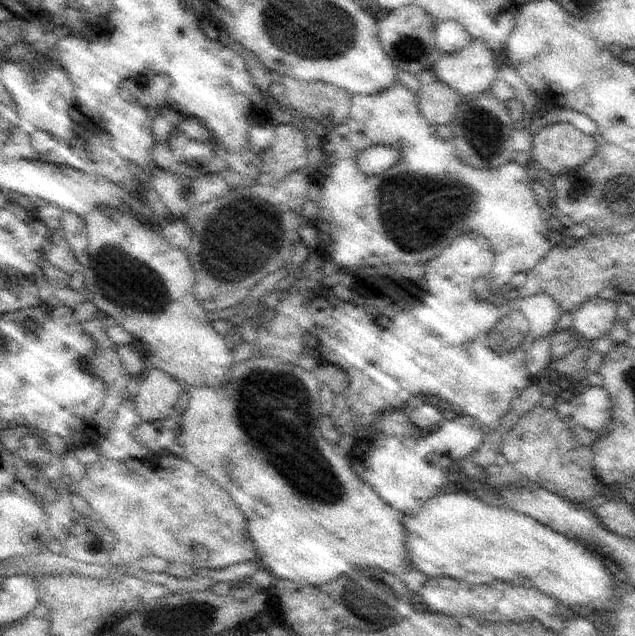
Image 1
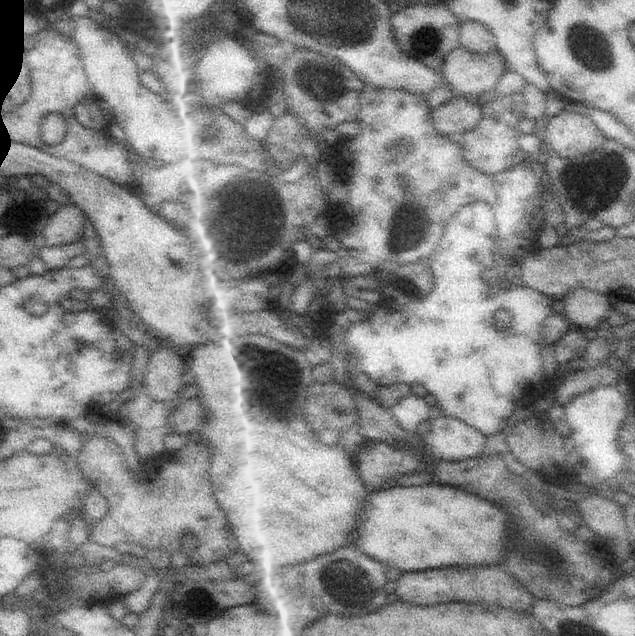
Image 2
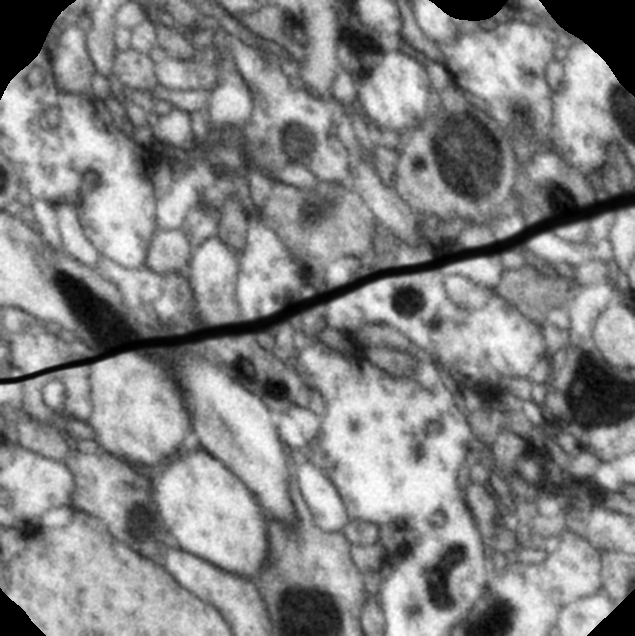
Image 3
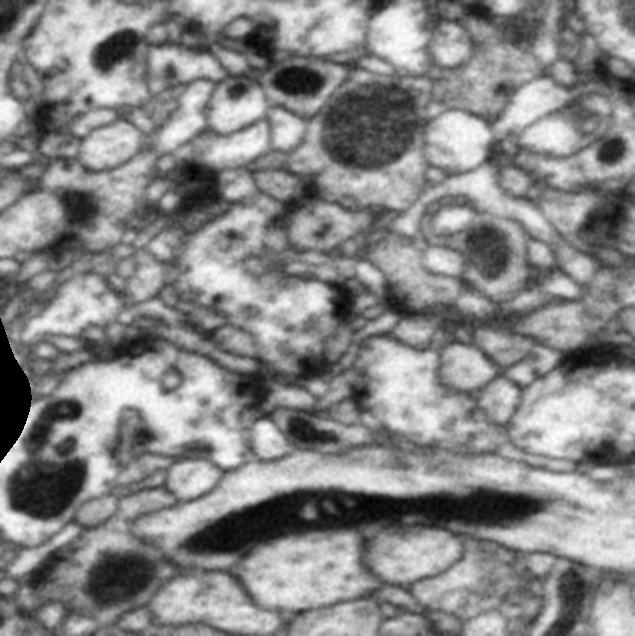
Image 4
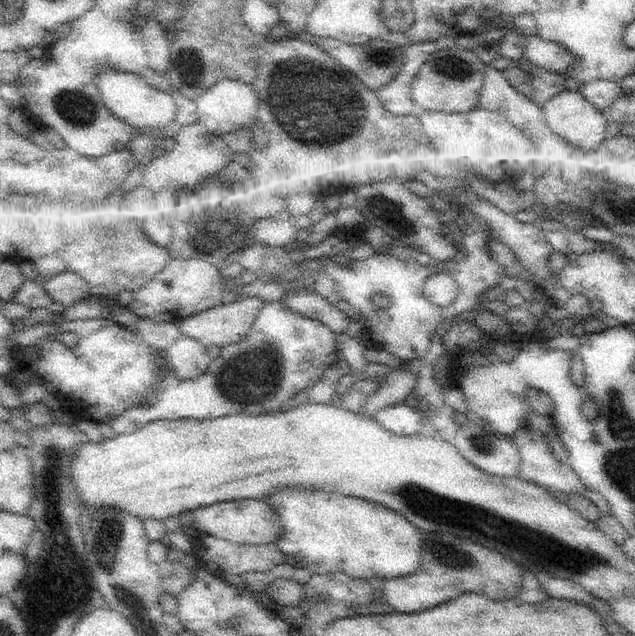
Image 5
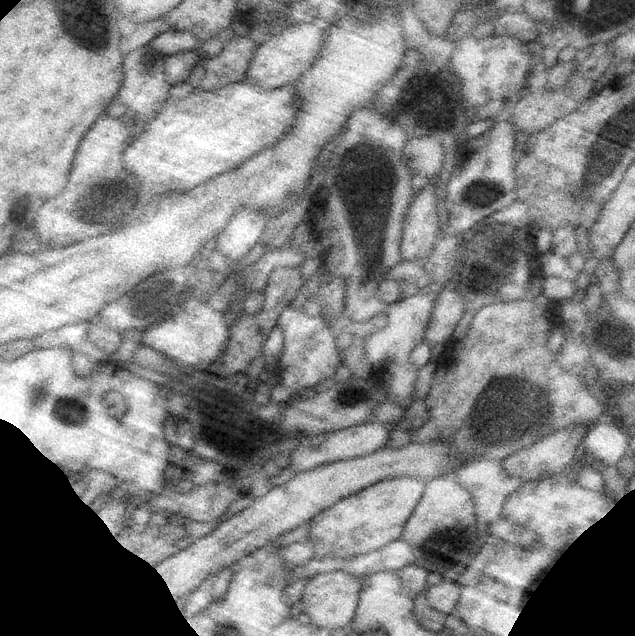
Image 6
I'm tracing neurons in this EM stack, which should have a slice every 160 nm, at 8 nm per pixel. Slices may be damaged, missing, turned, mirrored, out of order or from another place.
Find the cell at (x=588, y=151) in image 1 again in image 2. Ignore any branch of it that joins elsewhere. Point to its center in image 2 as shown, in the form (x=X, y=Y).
(x=569, y=133)

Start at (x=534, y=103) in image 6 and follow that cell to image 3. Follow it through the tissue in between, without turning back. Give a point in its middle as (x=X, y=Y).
(x=136, y=71)

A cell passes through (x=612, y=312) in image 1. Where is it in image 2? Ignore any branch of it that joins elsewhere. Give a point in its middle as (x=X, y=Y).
(x=586, y=309)

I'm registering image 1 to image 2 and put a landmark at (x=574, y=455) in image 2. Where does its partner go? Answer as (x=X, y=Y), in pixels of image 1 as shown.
(x=574, y=454)

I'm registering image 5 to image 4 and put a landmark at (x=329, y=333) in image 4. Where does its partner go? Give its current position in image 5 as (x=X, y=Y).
(x=362, y=308)

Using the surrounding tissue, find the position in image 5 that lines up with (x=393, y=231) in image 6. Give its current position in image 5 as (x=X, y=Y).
(x=268, y=317)

